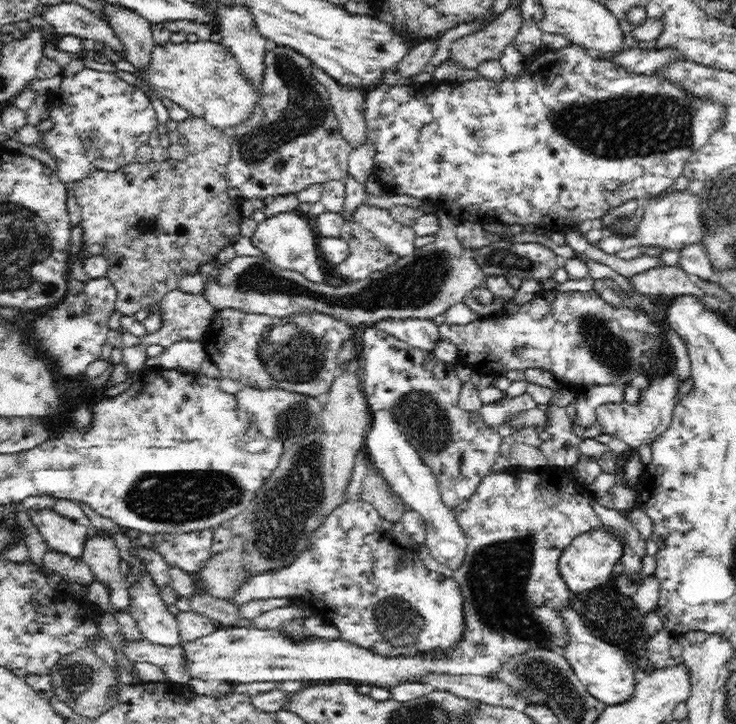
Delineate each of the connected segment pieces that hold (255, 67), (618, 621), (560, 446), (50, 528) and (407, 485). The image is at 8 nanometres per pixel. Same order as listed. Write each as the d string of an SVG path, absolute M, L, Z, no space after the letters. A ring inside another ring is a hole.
M240 7L217 8L220 26L216 29L224 45L237 60L242 77L258 94L265 79L267 40L256 29L250 11Z
M608 582L604 586L598 586L598 588L586 590L586 592L571 591L568 604L564 605L572 606L580 614L582 622L586 624L586 627L596 637L600 637L600 639L618 646L624 652L626 658L628 658L628 663L630 667L634 668L638 678L645 671L649 673L654 671L652 662L648 659L647 652L647 642L651 636L643 624L644 616L638 610L631 595L624 595L617 590L614 583Z
M552 404L547 414L549 427L546 431L552 438L550 441L542 442L539 449L547 458L548 469L574 468L581 457L577 447L582 440L574 434L576 429L572 428L565 408L555 407Z
M53 510L30 512L29 516L50 549L83 562L85 544L92 534L89 525L78 524Z
M388 412L372 414L371 432L367 436L365 447L369 451L371 460L380 474L386 479L390 488L396 493L409 511L420 514L427 526L424 545L433 558L440 564L456 570L465 559L467 553L467 538L460 525L456 523L454 514L448 505L444 505L436 479L428 465L422 462L417 451L406 441L400 427Z

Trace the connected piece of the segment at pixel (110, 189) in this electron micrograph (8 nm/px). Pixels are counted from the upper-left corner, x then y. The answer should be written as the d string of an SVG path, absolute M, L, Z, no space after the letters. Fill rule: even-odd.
M194 116L180 122L178 129L188 139L186 162L170 159L160 163L153 160L144 164L132 162L115 172L94 170L72 185L74 198L81 208L83 251L86 255L101 254L107 258L107 277L118 291L116 308L124 316L159 303L167 292L178 288L178 276L182 272L197 272L200 264L215 262L218 252L232 245L234 236L240 234L243 216L237 209L237 202L226 193L225 171L231 159L233 137ZM166 166L180 166L180 172L172 174L170 180L162 180Z

